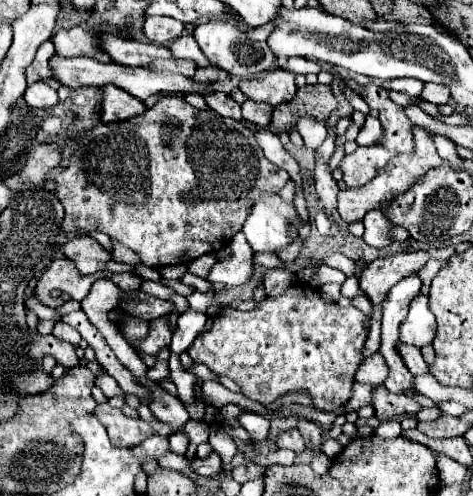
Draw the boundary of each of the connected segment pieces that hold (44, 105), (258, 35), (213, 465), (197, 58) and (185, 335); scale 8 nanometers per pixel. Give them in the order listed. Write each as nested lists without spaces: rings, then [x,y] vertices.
[[[34,83],[34,85],[28,85],[26,93],[24,93],[24,99],[30,107],[36,107],[36,109],[48,109],[48,107],[54,107],[58,103],[58,93],[54,87],[50,87],[48,83]]]
[[[270,21],[270,23],[262,25],[262,27],[256,27],[256,29],[248,31],[248,37],[252,37],[252,41],[266,41],[268,35],[274,31],[274,27],[276,27],[276,25]]]
[[[212,453],[208,459],[198,459],[196,457],[190,463],[190,471],[200,475],[200,477],[212,477],[212,475],[220,473],[220,469],[222,469],[222,461],[220,461],[220,457],[216,453]]]
[[[184,33],[180,39],[172,41],[170,45],[166,45],[170,49],[170,53],[174,53],[176,57],[182,59],[192,59],[198,67],[206,67],[208,59],[204,57],[202,49],[196,45],[196,39],[192,37],[192,33]]]
[[[194,309],[184,311],[178,317],[178,327],[176,327],[172,343],[170,343],[172,353],[180,355],[182,351],[186,351],[192,345],[192,341],[198,337],[198,333],[204,329],[204,323],[206,323],[206,315],[204,313],[194,311]]]

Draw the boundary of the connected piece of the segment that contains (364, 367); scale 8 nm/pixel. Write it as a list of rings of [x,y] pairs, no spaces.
[[[374,353],[360,363],[354,381],[368,383],[374,387],[374,385],[382,385],[386,381],[386,377],[388,377],[388,365],[386,365],[384,357],[380,357],[380,353]]]

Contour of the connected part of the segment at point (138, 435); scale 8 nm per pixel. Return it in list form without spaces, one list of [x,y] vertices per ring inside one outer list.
[[[108,403],[98,405],[94,415],[106,425],[108,437],[116,447],[134,447],[134,445],[140,445],[150,435],[170,437],[174,433],[174,427],[168,423],[162,423],[162,421],[146,423],[142,419],[132,419],[124,415],[120,409],[110,407]]]

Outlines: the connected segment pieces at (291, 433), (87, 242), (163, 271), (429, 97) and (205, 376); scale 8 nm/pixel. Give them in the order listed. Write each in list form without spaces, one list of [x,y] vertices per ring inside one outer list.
[[[288,429],[288,431],[280,433],[276,437],[276,445],[284,447],[284,449],[292,449],[294,453],[302,453],[304,451],[304,439],[296,429]]]
[[[72,237],[60,247],[60,251],[76,265],[82,275],[102,271],[102,263],[112,259],[112,255],[92,237]]]
[[[173,265],[160,267],[158,271],[160,271],[160,275],[165,279],[178,280],[187,272],[187,267],[186,265]]]
[[[426,83],[420,97],[424,101],[434,103],[434,105],[444,105],[450,99],[450,89],[446,85],[440,85],[440,83]]]
[[[192,363],[190,367],[186,367],[186,371],[189,371],[202,381],[215,381],[217,379],[217,374],[210,371],[205,365],[196,365],[196,363]]]

